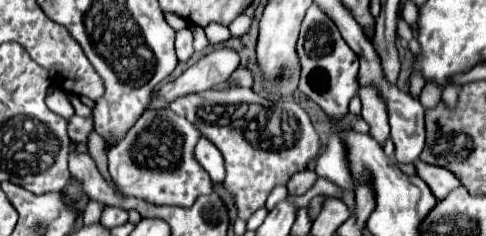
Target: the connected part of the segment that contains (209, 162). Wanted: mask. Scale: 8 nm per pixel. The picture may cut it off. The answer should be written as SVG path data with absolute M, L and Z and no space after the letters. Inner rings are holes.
M201 138L195 146L195 158L201 164L201 168L211 176L213 186L221 184L225 178L225 164L223 164L223 156L219 154L219 150L207 140Z

